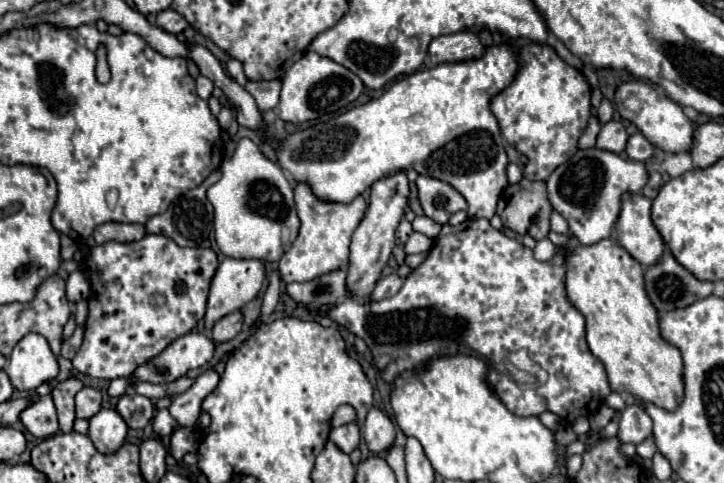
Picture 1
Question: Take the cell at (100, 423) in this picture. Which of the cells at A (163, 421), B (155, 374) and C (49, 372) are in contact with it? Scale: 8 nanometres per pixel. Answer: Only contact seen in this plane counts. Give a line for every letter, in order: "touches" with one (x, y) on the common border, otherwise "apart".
A: apart
B: apart
C: apart

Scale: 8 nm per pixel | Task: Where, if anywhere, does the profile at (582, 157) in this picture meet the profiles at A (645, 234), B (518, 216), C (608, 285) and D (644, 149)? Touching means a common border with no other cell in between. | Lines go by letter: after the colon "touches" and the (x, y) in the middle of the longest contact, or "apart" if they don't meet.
A: touches (619, 209)
B: touches (547, 195)
C: touches (595, 242)
D: touches (634, 159)

